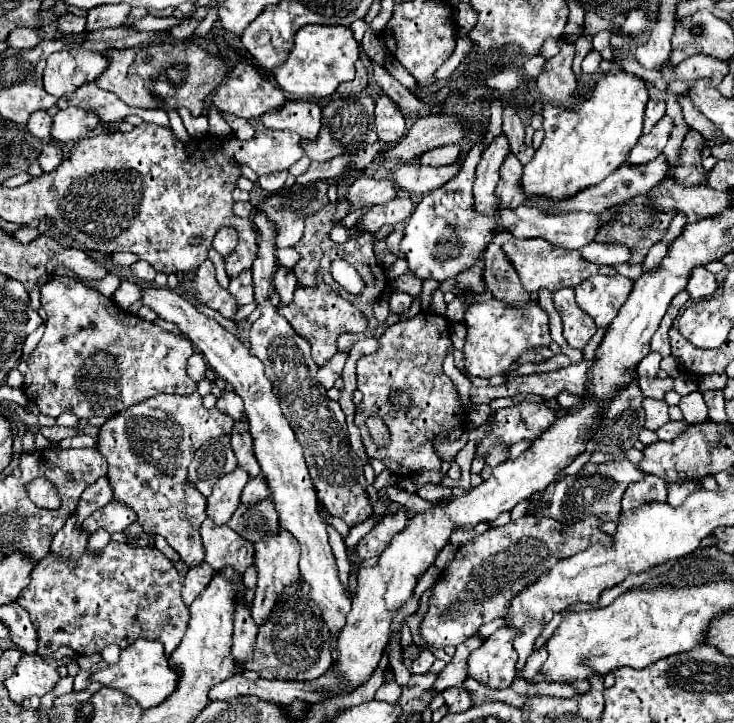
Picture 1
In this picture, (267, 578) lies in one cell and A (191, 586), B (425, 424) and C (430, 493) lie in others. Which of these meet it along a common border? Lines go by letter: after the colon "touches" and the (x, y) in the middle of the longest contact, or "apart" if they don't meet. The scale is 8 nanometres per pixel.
A: apart
B: apart
C: apart

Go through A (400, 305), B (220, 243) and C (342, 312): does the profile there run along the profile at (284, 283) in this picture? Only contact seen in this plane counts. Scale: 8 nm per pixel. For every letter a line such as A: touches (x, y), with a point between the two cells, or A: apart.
A: apart
B: apart
C: touches (290, 302)

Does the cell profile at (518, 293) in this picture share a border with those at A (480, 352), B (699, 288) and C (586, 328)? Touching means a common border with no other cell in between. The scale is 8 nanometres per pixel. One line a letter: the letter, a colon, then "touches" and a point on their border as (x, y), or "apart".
A: touches (510, 302)
B: apart
C: apart

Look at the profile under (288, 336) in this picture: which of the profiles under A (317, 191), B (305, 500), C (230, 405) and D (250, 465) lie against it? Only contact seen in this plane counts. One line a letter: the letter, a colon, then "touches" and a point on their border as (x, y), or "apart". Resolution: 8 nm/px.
A: touches (272, 221)
B: touches (288, 422)
C: apart
D: apart

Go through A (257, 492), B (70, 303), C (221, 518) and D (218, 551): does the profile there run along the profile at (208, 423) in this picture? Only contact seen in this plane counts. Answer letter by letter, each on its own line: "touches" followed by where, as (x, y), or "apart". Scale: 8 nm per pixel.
A: apart
B: touches (151, 397)
C: touches (205, 507)
D: touches (201, 539)

